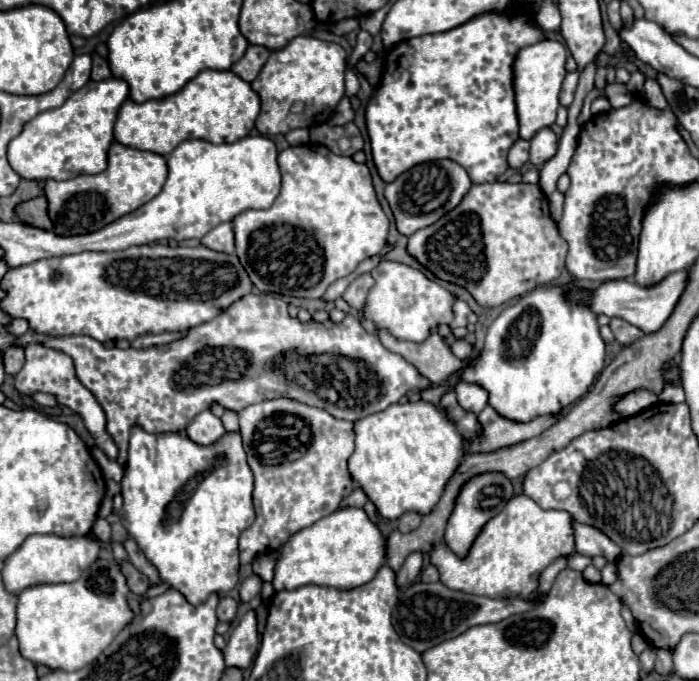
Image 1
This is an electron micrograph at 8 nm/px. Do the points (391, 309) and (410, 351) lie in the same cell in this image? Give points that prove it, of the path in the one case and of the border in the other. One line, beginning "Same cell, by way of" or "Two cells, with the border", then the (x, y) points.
Two cells, with the border (379, 329), (388, 330), (389, 334), (393, 335), (393, 338), (398, 338), (404, 341), (421, 343), (424, 342), (426, 339)

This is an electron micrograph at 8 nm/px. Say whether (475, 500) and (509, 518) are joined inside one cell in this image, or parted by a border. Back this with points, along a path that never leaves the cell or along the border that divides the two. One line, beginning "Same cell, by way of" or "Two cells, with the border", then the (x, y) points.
Two cells, with the border (443, 540), (456, 555), (465, 557), (482, 527), (492, 517), (499, 515), (504, 510), (506, 503), (517, 492)

